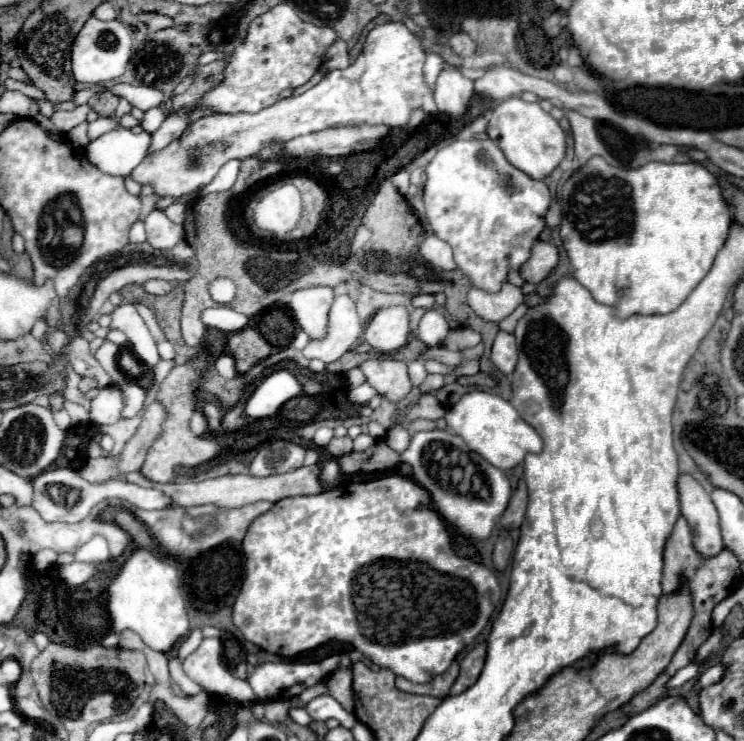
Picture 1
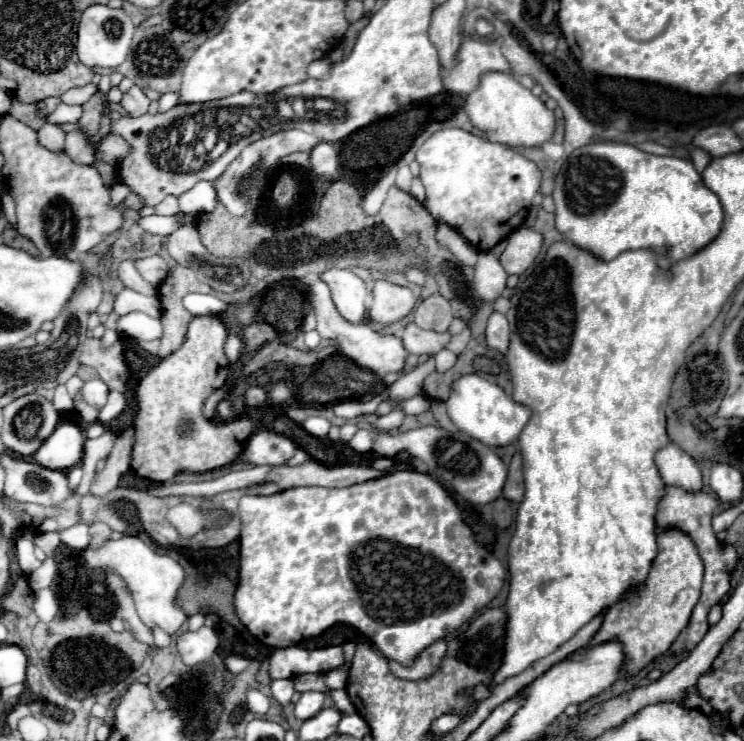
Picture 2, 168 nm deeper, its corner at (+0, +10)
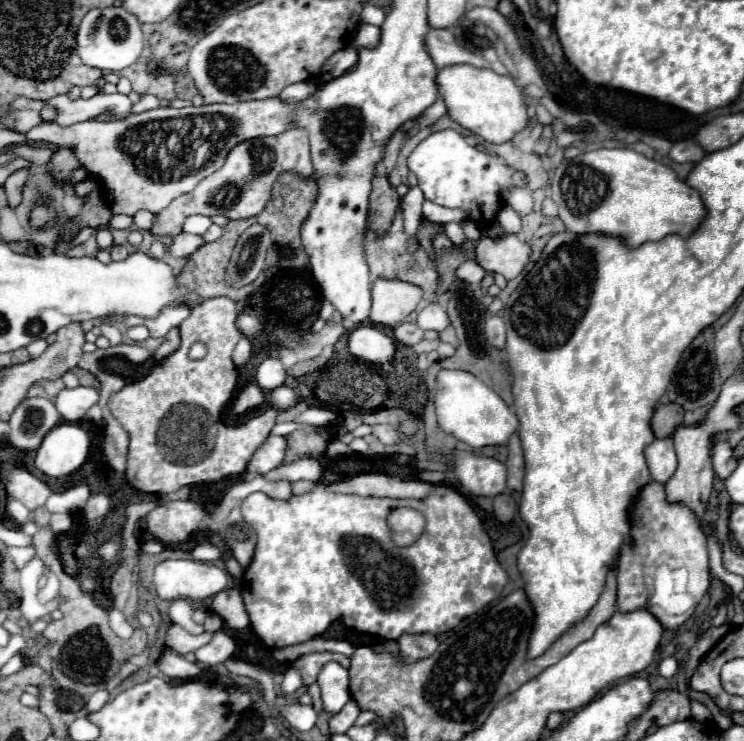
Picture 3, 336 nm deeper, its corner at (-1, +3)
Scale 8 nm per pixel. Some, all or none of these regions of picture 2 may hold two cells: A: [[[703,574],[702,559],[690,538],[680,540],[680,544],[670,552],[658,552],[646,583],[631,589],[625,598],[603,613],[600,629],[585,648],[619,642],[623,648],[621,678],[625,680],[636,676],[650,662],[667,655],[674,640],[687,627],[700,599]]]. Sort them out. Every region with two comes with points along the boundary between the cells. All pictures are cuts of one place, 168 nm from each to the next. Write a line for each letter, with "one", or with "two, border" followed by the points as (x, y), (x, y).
A: one

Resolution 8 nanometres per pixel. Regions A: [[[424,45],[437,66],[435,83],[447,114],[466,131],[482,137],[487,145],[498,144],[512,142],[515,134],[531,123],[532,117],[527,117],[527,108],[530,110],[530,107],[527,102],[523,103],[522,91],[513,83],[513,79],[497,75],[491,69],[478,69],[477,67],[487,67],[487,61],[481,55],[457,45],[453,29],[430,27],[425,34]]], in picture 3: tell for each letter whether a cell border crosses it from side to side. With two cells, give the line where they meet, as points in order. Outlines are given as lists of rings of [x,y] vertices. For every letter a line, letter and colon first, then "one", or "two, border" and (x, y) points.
A: two, border (476, 67), (467, 63), (461, 63), (443, 66), (438, 70)

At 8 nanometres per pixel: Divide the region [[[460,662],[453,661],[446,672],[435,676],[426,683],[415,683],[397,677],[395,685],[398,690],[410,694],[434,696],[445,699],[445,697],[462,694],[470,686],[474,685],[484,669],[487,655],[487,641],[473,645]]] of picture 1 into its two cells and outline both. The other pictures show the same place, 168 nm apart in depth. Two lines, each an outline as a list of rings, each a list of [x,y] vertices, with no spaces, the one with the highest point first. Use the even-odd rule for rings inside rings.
[[[487,641],[473,645],[467,654],[459,662],[459,673],[456,681],[450,687],[447,697],[462,694],[470,686],[474,685],[484,669],[487,655]]]
[[[453,661],[446,672],[435,676],[434,679],[426,683],[415,683],[405,680],[404,678],[397,677],[395,679],[395,685],[398,690],[402,692],[408,692],[410,694],[434,696],[445,699],[450,691],[450,687],[456,681],[456,677],[459,673],[459,662]]]

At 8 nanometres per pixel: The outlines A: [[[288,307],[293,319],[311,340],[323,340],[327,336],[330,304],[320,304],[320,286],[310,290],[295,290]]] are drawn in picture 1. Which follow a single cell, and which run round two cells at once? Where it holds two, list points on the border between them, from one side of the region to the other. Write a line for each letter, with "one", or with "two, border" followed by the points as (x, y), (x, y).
A: one

